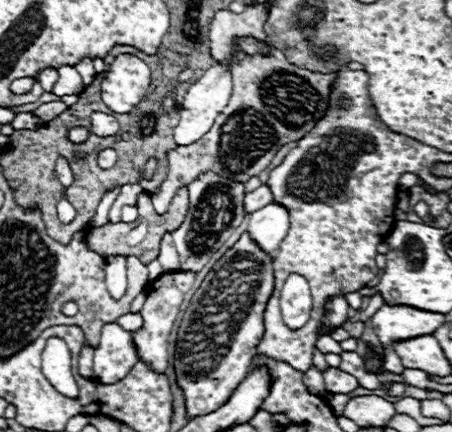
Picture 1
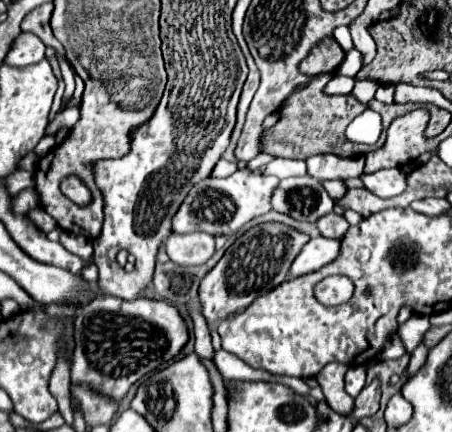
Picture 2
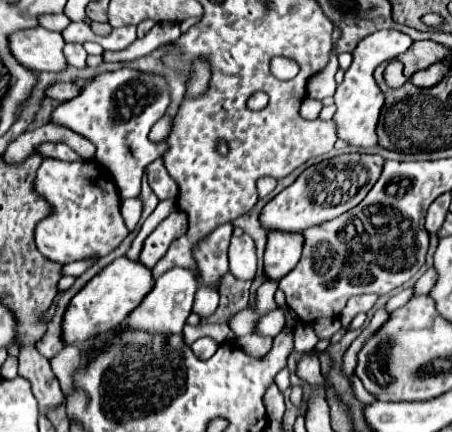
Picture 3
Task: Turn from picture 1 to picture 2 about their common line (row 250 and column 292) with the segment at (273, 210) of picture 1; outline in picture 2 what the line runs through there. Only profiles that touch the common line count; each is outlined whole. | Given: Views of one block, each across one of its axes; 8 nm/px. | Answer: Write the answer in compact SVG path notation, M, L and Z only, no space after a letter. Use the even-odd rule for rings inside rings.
M318 236L314 240L310 240L300 256L294 260L290 272L314 272L320 270L324 266L328 266L330 262L334 262L340 254L340 240L332 240L332 238L324 238Z

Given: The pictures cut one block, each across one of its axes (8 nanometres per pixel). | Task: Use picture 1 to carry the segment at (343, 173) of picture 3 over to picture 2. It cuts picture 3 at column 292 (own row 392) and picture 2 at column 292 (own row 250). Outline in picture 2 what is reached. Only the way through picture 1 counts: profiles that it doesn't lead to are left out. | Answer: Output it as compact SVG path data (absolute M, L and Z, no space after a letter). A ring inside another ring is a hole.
M264 222L252 226L242 236L238 236L236 242L226 250L220 262L204 276L200 284L202 314L208 324L212 324L214 320L224 320L230 314L248 308L260 294L266 294L278 284L282 284L290 272L294 258L300 254L302 246L308 240L308 234L278 222Z

